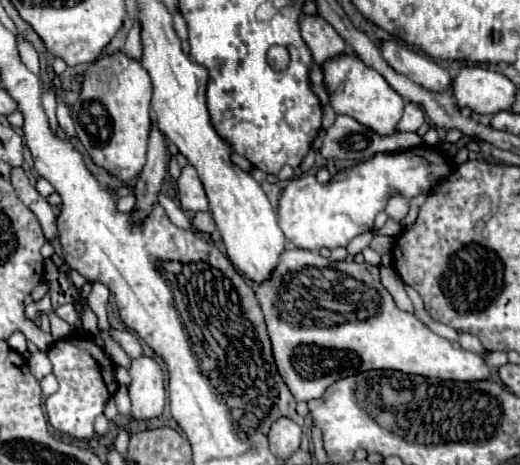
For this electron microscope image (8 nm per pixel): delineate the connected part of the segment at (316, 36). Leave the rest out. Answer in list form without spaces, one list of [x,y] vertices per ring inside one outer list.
[[[305,16],[301,22],[301,36],[307,42],[317,66],[323,66],[325,60],[347,52],[345,40],[321,16]]]

